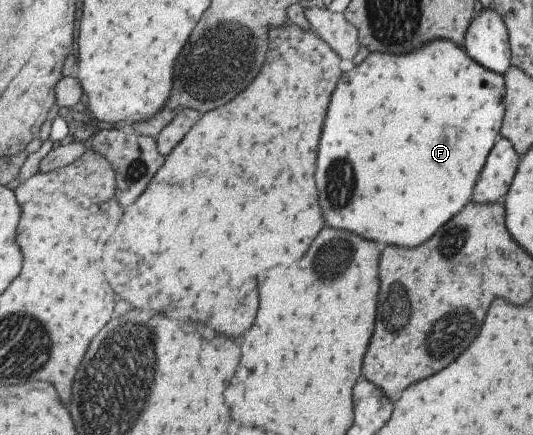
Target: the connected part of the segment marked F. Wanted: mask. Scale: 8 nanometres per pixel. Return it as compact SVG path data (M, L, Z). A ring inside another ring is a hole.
M434 41L422 51L414 51L410 55L382 55L372 53L362 63L349 66L346 75L342 77L342 83L338 83L338 91L334 93L330 115L326 119L326 131L322 135L322 147L318 155L318 187L320 187L320 203L322 211L326 211L326 227L338 227L344 231L352 231L356 235L362 235L364 239L384 243L384 245L396 245L396 247L420 247L430 237L434 237L452 217L458 215L458 211L470 201L472 187L476 183L476 177L484 165L484 159L490 151L490 147L496 145L500 121L502 121L502 97L504 95L504 80L500 74L490 71L474 60L464 51L464 47L452 41Z

